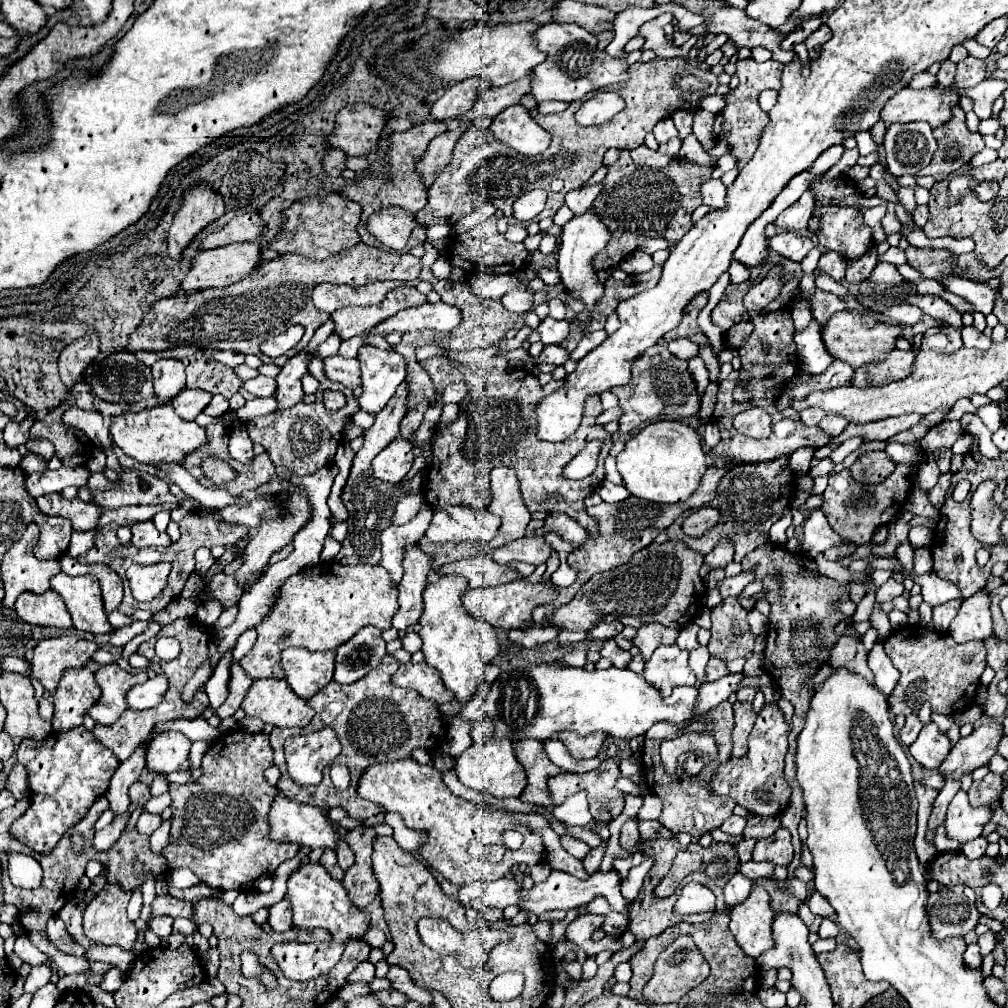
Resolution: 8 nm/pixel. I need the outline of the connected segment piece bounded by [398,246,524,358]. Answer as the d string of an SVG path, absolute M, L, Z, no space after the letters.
M430 246L430 250L424 252L422 256L422 272L420 272L420 280L430 282L434 290L438 290L440 298L444 298L446 304L452 304L456 308L460 308L462 312L462 320L460 324L450 330L450 332L432 332L432 330L422 330L422 332L412 332L412 334L404 334L402 336L402 344L398 346L398 352L402 352L406 358L410 358L414 354L416 348L426 346L426 344L436 344L436 346L446 346L446 348L454 348L454 350L474 350L474 348L486 348L492 346L500 340L504 340L508 330L520 330L524 326L524 320L520 318L520 314L508 312L500 300L490 300L490 298L482 298L478 294L474 294L472 286L466 281L438 280L430 266L436 260L436 248Z

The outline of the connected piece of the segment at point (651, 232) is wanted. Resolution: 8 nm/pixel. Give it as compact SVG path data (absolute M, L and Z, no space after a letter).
M620 150L614 164L608 166L602 190L598 194L598 216L612 232L612 242L598 254L596 270L610 270L638 250L646 240L664 236L672 246L690 230L692 212L702 204L700 184L708 180L712 168L696 166L682 158L674 158L666 168L636 166L628 150Z

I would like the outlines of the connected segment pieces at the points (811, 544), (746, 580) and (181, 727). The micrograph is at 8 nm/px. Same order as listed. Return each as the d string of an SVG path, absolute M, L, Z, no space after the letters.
M814 510L808 520L804 522L804 542L802 542L802 552L810 558L814 558L818 552L824 552L832 546L846 544L846 540L832 530L828 524L826 516L820 510Z
M740 572L732 578L724 578L718 588L720 588L720 594L722 598L728 598L728 596L738 596L746 584L750 584L754 580L754 572Z
M202 716L198 720L180 718L180 720L170 720L170 722L158 722L156 728L162 728L162 730L178 730L178 732L186 734L192 742L196 742L196 740L208 740L208 742L212 742L214 738L220 736L218 728L212 728Z

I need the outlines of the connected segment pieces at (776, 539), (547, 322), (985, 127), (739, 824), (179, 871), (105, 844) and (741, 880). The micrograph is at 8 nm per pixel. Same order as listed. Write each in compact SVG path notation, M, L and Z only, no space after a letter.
M786 510L786 514L782 516L782 520L778 520L770 528L770 542L774 542L774 544L786 544L786 528L790 524L792 524L792 516L790 516L790 510Z
M544 318L540 322L540 326L536 328L536 332L540 334L544 344L560 344L564 342L564 338L568 336L570 324L566 320L554 320L554 318Z
M992 116L992 118L988 118L988 120L980 120L980 124L978 124L978 132L980 132L982 136L986 136L986 134L996 134L998 128L1000 128L1000 126L998 126L998 118L996 118L996 116Z
M732 814L732 816L720 826L720 830L728 832L728 834L742 834L744 826L746 826L746 818L742 818L742 816L734 816L734 814Z
M174 868L168 874L168 886L174 888L190 888L194 884L200 884L200 880L194 876L190 868Z
M124 814L124 818L118 820L116 824L108 824L104 830L96 832L96 836L94 836L94 840L92 840L92 848L94 848L96 852L104 852L104 850L108 850L110 844L114 844L114 840L120 838L120 836L116 836L116 832L122 832L122 828L126 826L128 816L130 816L130 814Z
M742 872L732 874L732 878L730 878L730 880L728 880L728 884L724 886L726 906L728 906L728 908L732 908L732 906L736 906L736 904L744 902L744 900L748 898L750 890L752 890L752 882L750 882L746 876L742 876Z

